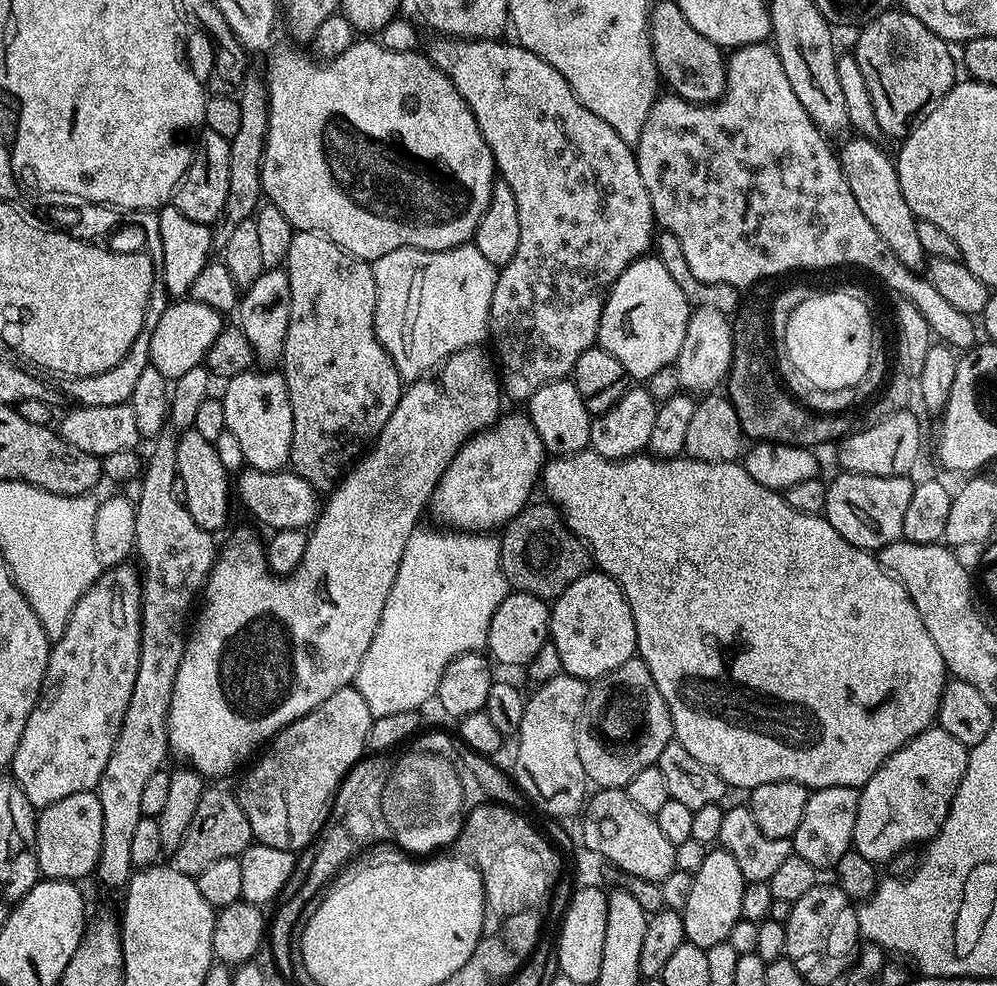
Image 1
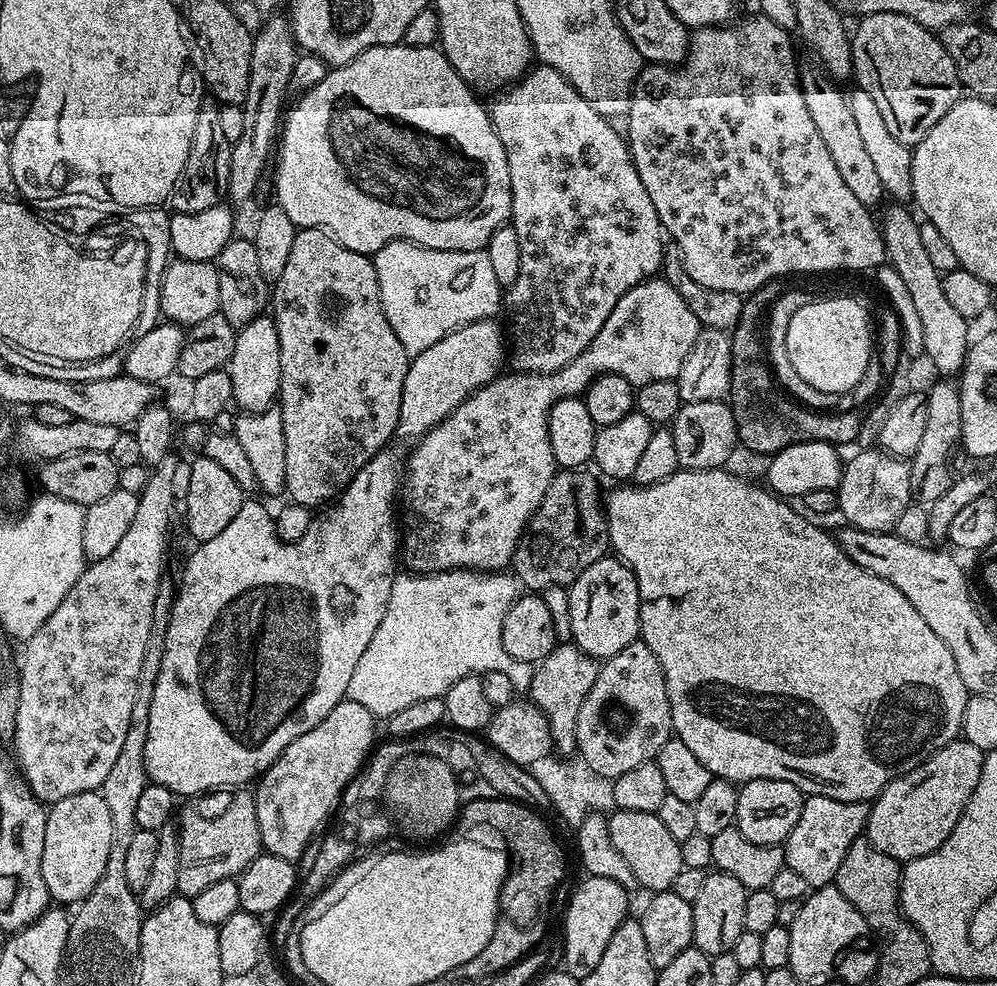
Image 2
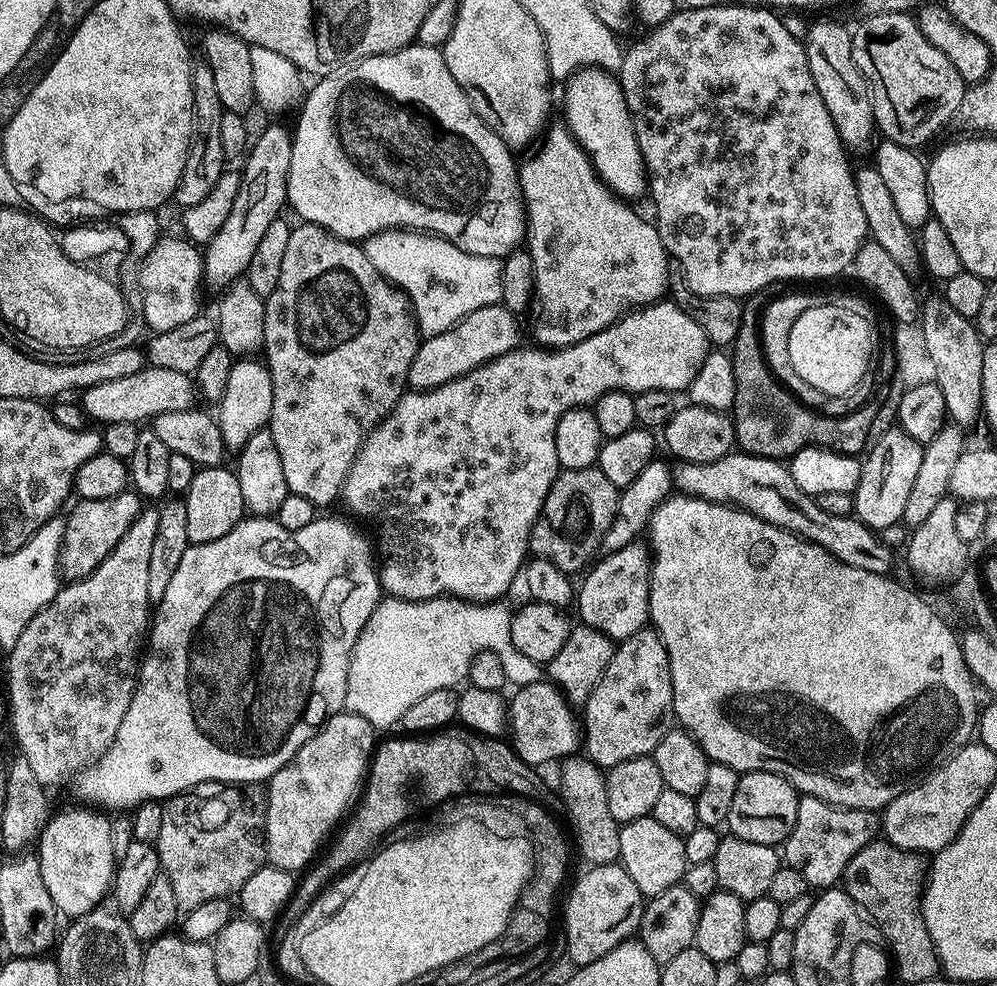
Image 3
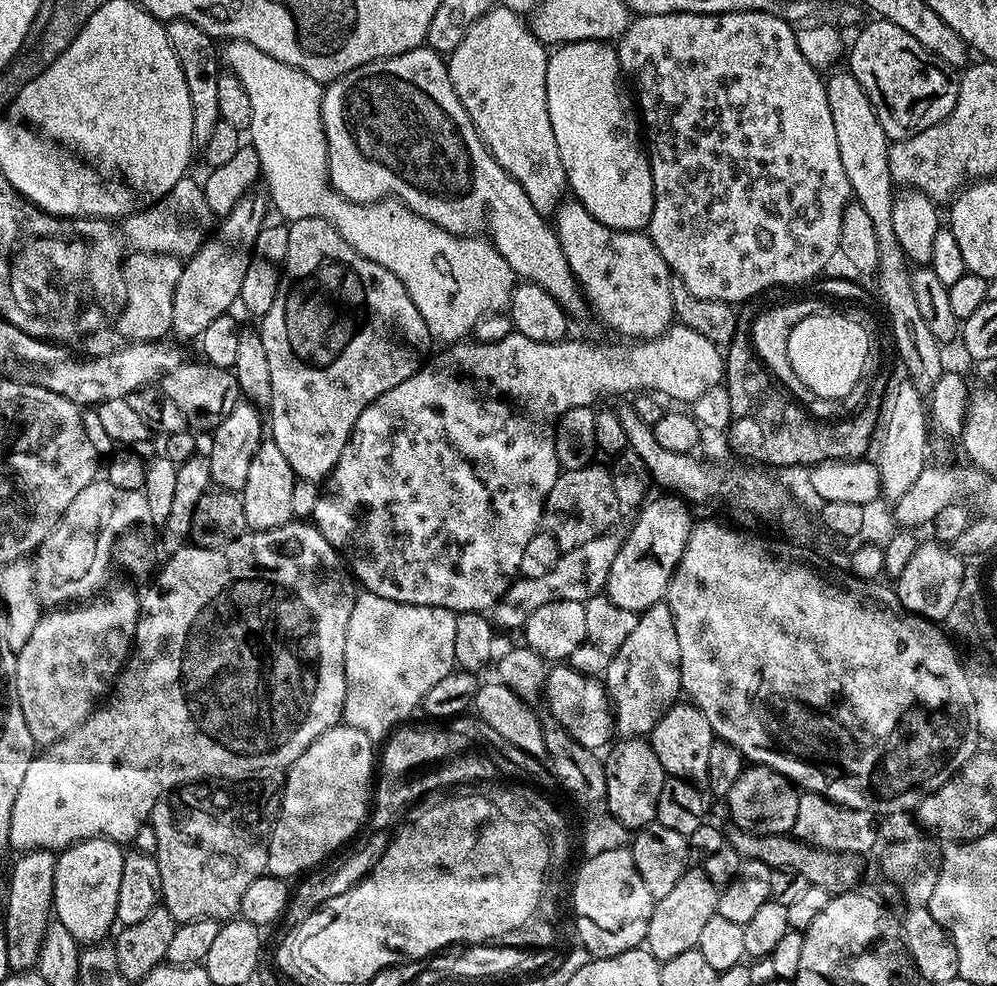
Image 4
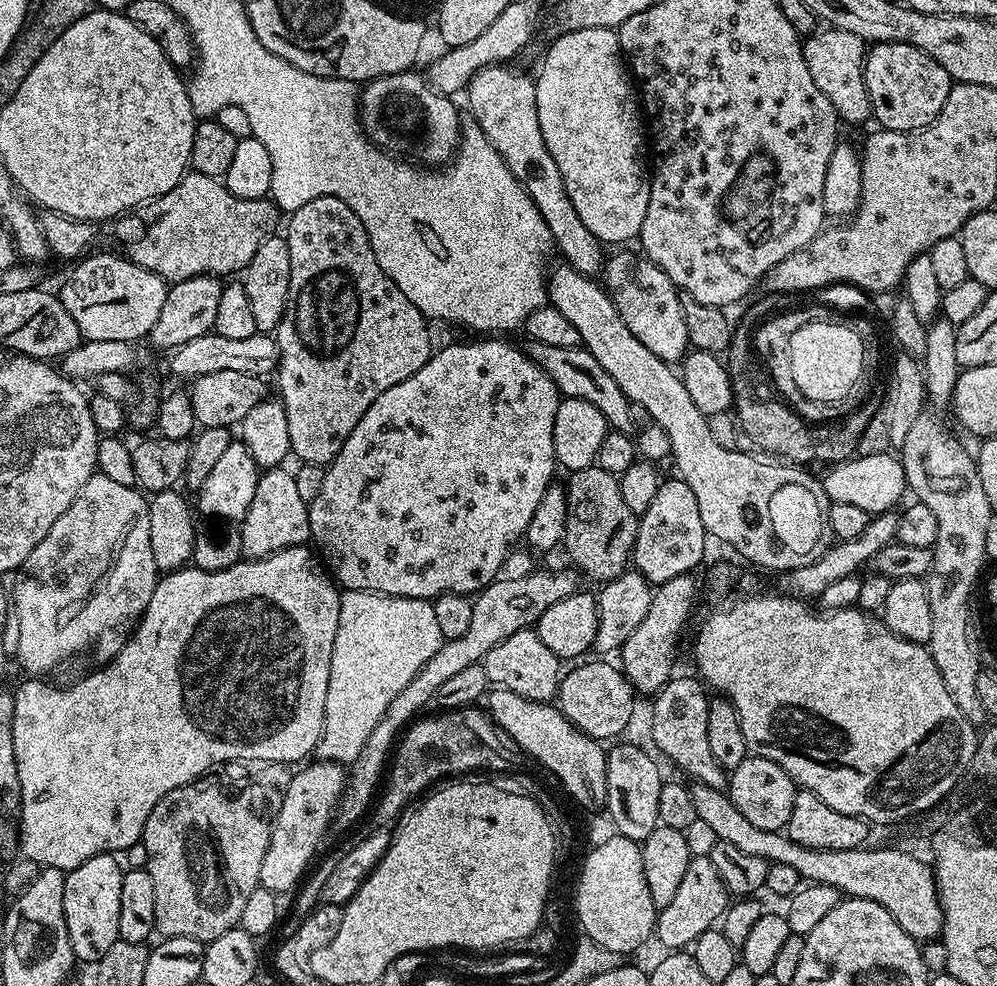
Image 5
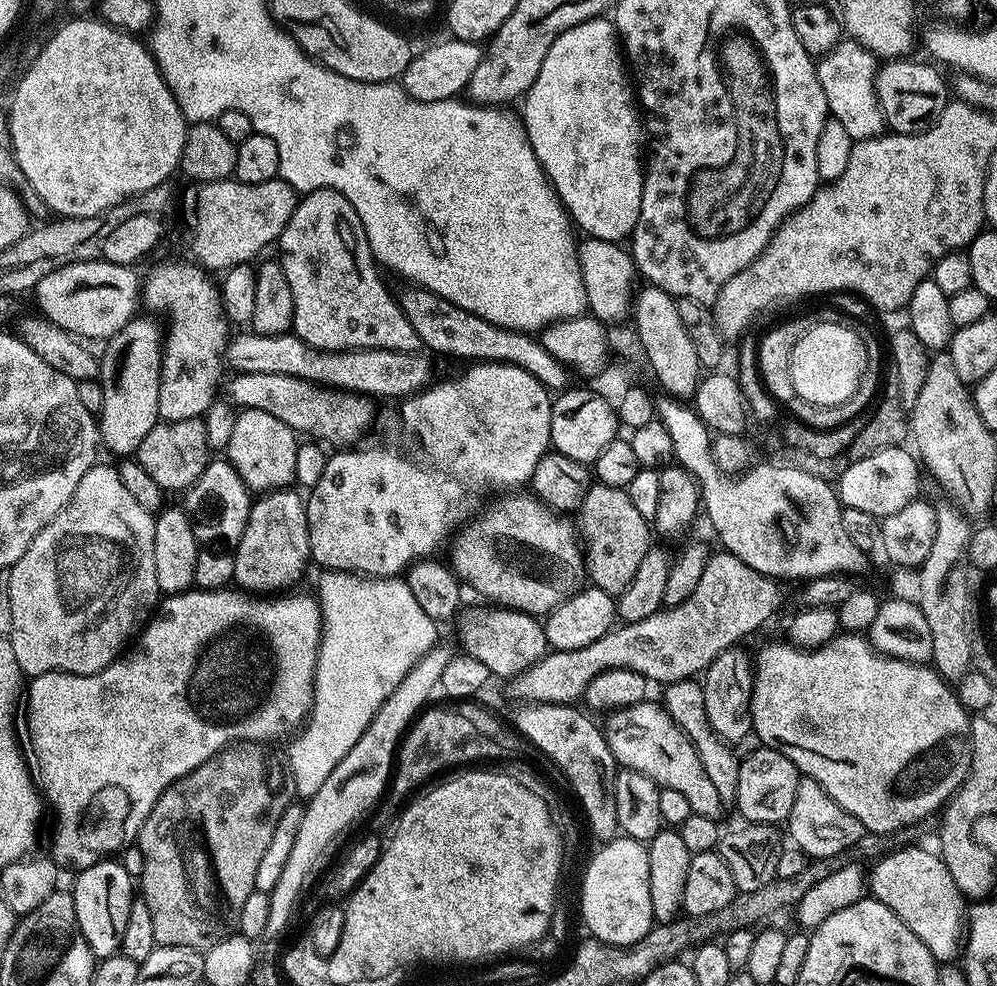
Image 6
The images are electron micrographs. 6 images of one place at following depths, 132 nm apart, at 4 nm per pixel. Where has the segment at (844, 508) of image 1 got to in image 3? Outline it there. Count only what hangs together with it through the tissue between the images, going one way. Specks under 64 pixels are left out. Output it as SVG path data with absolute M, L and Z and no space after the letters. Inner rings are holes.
M893 426L889 432L878 436L863 457L860 465L860 481L854 493L856 519L873 530L894 526L903 521L906 498L914 486L914 478L922 466L924 453L924 445L910 438L910 434L906 434L899 426Z

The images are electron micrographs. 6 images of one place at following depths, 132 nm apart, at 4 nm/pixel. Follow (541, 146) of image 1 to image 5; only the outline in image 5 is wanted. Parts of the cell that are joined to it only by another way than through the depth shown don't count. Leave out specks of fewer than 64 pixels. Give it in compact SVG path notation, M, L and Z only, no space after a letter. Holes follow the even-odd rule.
M616 250L607 257L602 268L602 284L612 297L622 322L650 354L658 354L670 365L676 366L683 361L690 351L686 334L686 318L682 318L681 293L674 282L661 268L643 254L635 256L628 250Z

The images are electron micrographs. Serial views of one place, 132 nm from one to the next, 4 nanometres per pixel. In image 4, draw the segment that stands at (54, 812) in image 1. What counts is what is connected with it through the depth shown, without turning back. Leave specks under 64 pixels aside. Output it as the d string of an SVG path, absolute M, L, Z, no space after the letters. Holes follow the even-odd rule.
M79 840L57 855L54 870L52 908L55 919L81 945L91 946L103 941L116 924L118 885L122 882L125 849L114 840Z

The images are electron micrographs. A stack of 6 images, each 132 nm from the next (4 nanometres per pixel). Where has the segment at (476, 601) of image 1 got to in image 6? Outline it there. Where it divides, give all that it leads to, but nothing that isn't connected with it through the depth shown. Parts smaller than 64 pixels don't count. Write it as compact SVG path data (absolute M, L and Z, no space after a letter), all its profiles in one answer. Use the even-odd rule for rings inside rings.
M324 570L319 574L320 585L314 592L320 601L320 650L316 653L312 711L299 733L301 736L289 746L286 755L293 793L301 798L318 794L322 782L330 778L330 770L334 770L334 766L338 766L338 762L350 754L350 746L362 738L382 702L390 698L409 670L438 644L437 621L432 620L422 606L418 606L414 594L410 594L407 579L373 578L335 570Z

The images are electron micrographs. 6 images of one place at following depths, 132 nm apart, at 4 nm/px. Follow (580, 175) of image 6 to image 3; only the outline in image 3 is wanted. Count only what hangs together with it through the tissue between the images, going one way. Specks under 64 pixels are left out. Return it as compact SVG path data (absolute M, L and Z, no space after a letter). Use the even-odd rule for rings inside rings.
M584 66L568 77L564 88L564 120L569 132L577 144L583 148L592 164L592 171L603 181L605 187L617 197L628 202L636 202L640 195L648 192L648 169L644 166L642 150L638 146L638 138L634 134L634 122L630 110L624 101L624 91L619 79L612 76L611 71L600 66Z

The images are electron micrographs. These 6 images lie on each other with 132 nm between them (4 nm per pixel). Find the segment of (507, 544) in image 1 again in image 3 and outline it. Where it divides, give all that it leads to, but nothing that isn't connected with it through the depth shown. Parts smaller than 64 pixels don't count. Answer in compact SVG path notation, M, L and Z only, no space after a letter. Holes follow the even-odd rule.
M598 467L591 468L565 468L556 476L555 482L550 486L550 494L546 494L542 510L538 518L532 523L532 533L528 539L528 550L533 557L552 560L554 566L567 574L583 573L593 563L594 557L601 551L606 530L616 517L620 492L612 485L610 478L602 474Z

